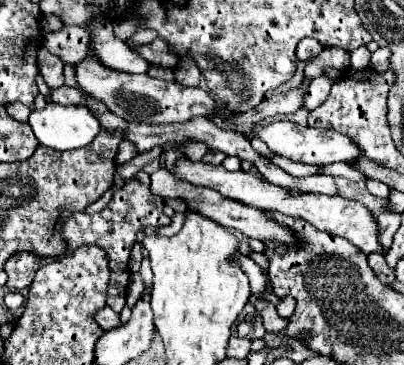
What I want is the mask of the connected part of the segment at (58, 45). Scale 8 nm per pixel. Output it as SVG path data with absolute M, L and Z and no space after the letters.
M62 27L62 31L48 33L44 39L44 47L58 55L64 63L74 65L88 55L90 35L84 27Z

